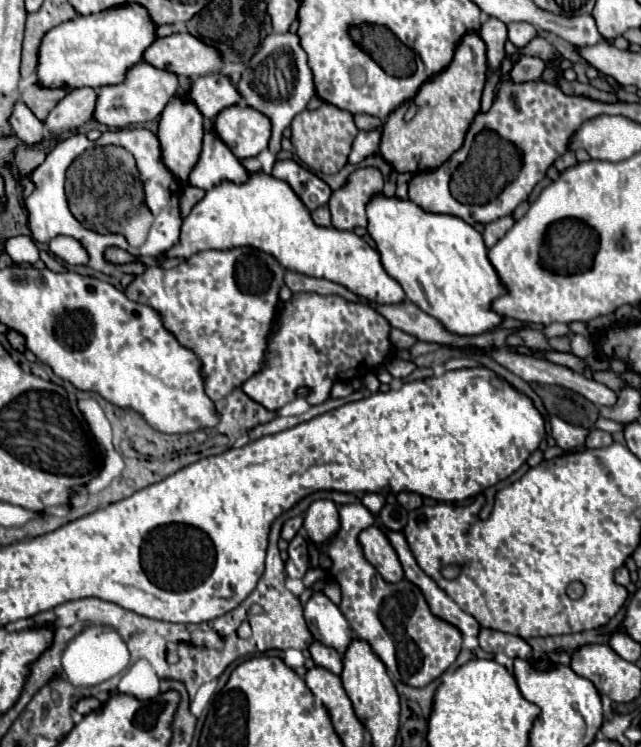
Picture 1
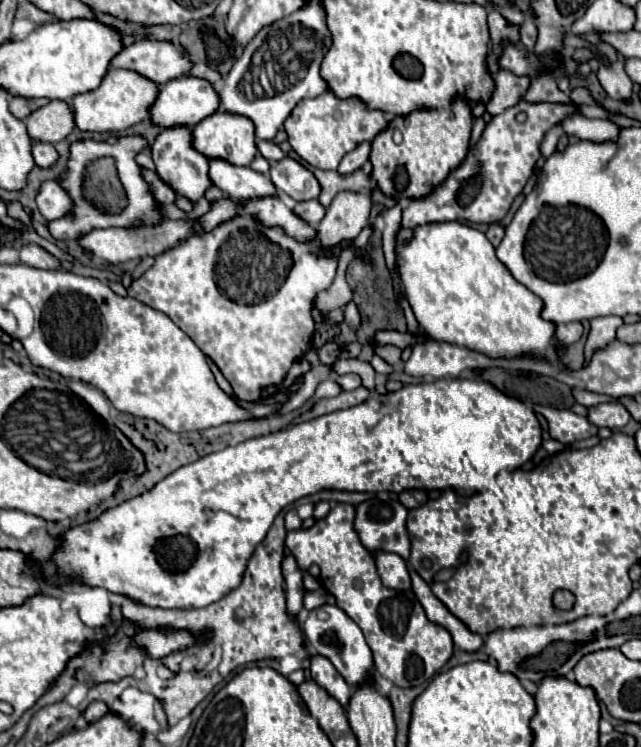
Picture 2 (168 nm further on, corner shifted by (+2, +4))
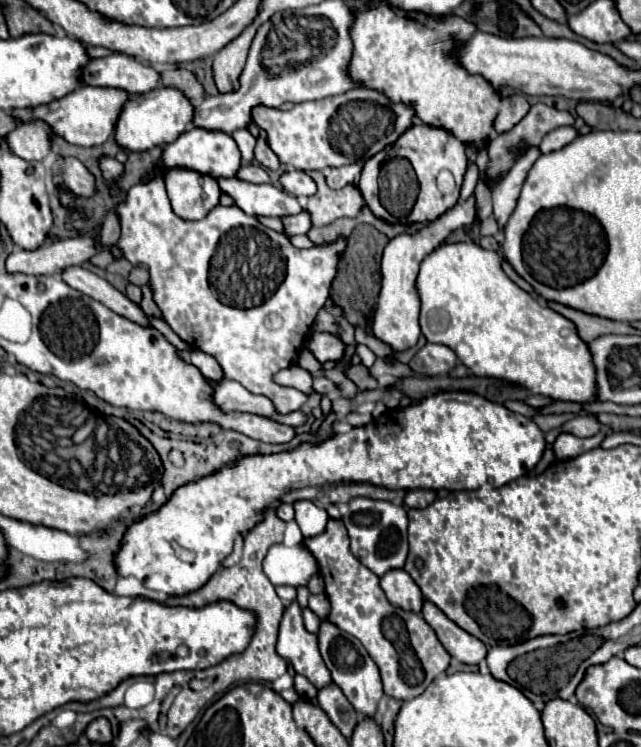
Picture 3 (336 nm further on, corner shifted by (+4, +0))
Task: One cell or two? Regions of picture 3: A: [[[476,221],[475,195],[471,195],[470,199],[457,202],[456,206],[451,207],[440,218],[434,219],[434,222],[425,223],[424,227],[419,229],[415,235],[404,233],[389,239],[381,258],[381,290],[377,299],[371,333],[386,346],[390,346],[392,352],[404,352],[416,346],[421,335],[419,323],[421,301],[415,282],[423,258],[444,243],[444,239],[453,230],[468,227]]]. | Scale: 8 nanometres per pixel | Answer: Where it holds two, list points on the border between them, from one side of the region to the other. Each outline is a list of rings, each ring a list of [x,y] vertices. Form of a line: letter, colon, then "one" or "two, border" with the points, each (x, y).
A: one

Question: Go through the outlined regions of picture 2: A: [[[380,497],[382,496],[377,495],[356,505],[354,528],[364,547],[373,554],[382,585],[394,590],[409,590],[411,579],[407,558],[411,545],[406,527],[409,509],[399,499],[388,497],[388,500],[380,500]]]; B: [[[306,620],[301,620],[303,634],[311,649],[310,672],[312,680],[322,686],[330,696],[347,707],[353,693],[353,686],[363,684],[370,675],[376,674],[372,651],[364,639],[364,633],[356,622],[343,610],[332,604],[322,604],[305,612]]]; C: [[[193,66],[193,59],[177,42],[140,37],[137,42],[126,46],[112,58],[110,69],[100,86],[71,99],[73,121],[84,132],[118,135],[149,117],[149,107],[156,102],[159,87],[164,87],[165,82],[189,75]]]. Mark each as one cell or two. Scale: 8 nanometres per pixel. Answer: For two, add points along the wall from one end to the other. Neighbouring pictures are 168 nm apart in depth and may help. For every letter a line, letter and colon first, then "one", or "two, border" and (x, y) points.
A: two, border (374, 554), (380, 549), (392, 551), (406, 560)
B: two, border (312, 654), (319, 653), (323, 655), (352, 687)
C: two, border (110, 68), (131, 69), (159, 86)

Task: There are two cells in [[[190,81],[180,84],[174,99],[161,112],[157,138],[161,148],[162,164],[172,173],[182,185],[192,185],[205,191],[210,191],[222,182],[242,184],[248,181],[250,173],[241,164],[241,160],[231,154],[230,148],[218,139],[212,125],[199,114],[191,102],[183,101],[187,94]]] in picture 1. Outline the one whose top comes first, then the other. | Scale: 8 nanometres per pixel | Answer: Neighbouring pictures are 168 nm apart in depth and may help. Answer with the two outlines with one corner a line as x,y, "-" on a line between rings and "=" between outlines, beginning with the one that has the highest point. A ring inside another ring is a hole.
184,81
180,84
174,99
171,99
170,103
161,112
157,133
161,148
162,164
182,185
189,183
189,176
201,157
204,130
207,124
202,114
199,114
194,105
191,105
191,102
183,101
183,95
187,94
189,88
190,81
=
206,124
201,157
189,176
189,185
210,191
222,182
242,184
250,173
230,148
218,139
212,125

